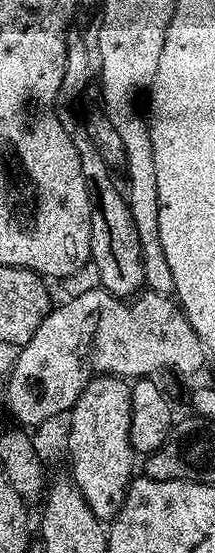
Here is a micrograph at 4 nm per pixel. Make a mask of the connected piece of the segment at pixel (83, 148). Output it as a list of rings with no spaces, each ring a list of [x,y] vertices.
[[[70,49],[64,61],[64,81],[58,94],[56,105],[58,122],[73,138],[77,153],[80,154],[81,172],[84,174],[85,188],[88,189],[89,205],[92,209],[92,225],[90,226],[90,255],[93,266],[96,265],[100,277],[99,284],[118,298],[131,298],[145,286],[143,253],[140,249],[140,237],[129,203],[123,192],[116,187],[107,166],[92,137],[88,135],[84,123],[74,117],[70,109],[77,103],[92,77],[87,70],[87,54],[81,49]]]

